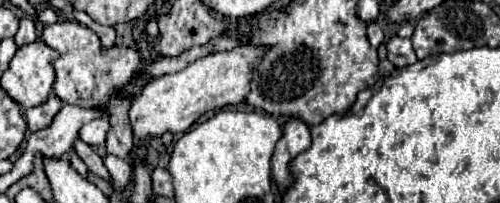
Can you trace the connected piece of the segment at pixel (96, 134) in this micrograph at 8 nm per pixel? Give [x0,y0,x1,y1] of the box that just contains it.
[79,117,111,147]

